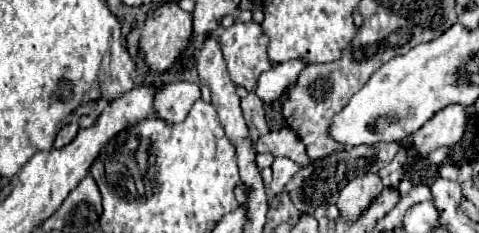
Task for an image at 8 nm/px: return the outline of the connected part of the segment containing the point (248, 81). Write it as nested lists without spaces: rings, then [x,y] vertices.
[[[252,20],[250,22],[238,22],[238,24],[222,30],[220,36],[218,36],[218,42],[220,42],[220,50],[224,54],[224,60],[226,60],[232,82],[236,86],[246,88],[248,92],[256,90],[258,78],[260,78],[262,72],[278,66],[274,60],[268,58],[268,36],[266,36],[266,32],[262,30],[260,24],[256,24]]]

